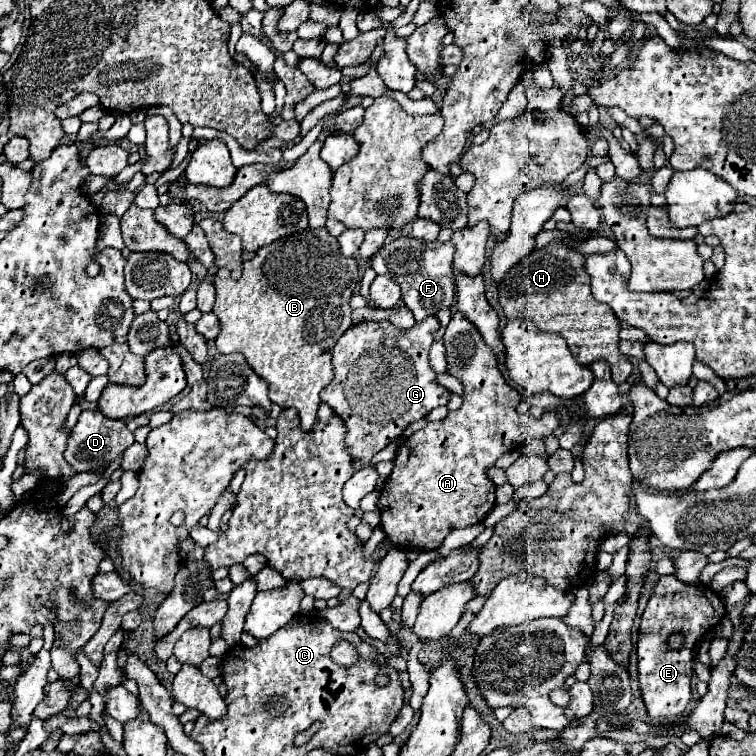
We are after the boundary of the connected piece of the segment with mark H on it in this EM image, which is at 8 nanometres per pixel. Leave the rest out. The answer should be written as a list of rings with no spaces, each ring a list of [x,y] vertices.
[[[551,242],[541,250],[529,252],[521,258],[499,282],[499,304],[505,316],[533,320],[541,332],[553,332],[567,340],[573,358],[589,366],[595,360],[605,360],[611,366],[613,382],[625,384],[633,374],[633,364],[619,352],[619,320],[613,310],[593,300],[589,290],[589,276],[583,270],[583,254],[565,244]]]

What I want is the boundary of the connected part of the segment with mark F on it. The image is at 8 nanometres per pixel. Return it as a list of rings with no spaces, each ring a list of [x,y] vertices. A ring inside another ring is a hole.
[[[399,236],[399,238],[393,238],[377,252],[377,256],[371,260],[371,268],[377,274],[393,278],[401,286],[405,306],[413,312],[415,320],[419,322],[427,316],[435,316],[437,310],[451,308],[455,300],[455,280],[451,270],[453,254],[455,254],[455,248],[451,242],[445,242],[445,244],[439,242],[439,248],[437,248],[437,244],[421,244],[421,240]],[[403,266],[419,266],[419,268],[407,272],[403,270]]]

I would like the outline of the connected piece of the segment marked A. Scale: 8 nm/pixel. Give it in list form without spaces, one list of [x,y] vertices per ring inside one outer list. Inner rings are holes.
[[[461,314],[451,318],[443,344],[447,374],[463,384],[463,406],[449,412],[441,422],[429,422],[399,446],[391,460],[393,472],[379,498],[381,528],[387,540],[405,552],[437,550],[453,530],[483,522],[495,506],[495,484],[489,480],[487,470],[495,466],[501,454],[523,448],[531,438],[553,434],[561,422],[553,412],[545,412],[541,418],[517,412],[519,392],[505,382],[493,352],[489,352],[477,328]]]

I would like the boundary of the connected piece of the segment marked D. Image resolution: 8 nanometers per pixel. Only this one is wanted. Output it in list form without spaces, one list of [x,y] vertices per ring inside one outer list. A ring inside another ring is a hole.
[[[83,410],[79,416],[79,422],[71,428],[65,460],[75,472],[95,472],[105,470],[109,464],[113,464],[129,446],[133,444],[133,432],[127,430],[123,420],[111,420],[105,418],[101,412]]]

